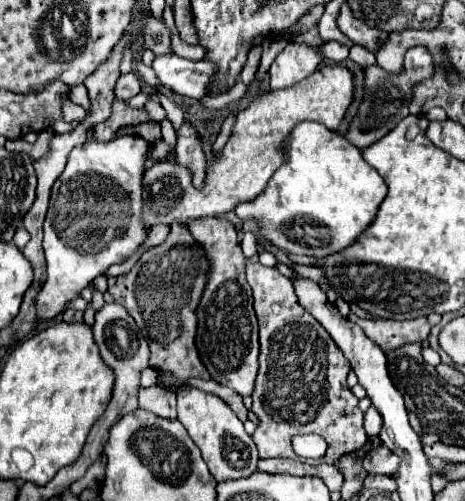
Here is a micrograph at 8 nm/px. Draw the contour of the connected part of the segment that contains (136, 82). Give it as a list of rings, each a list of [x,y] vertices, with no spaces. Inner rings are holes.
[[[131,71],[131,73],[127,73],[127,75],[121,75],[119,79],[117,79],[117,85],[115,85],[115,97],[119,99],[131,99],[133,95],[137,95],[141,91],[141,79],[139,79],[139,75],[135,73],[135,71]]]

